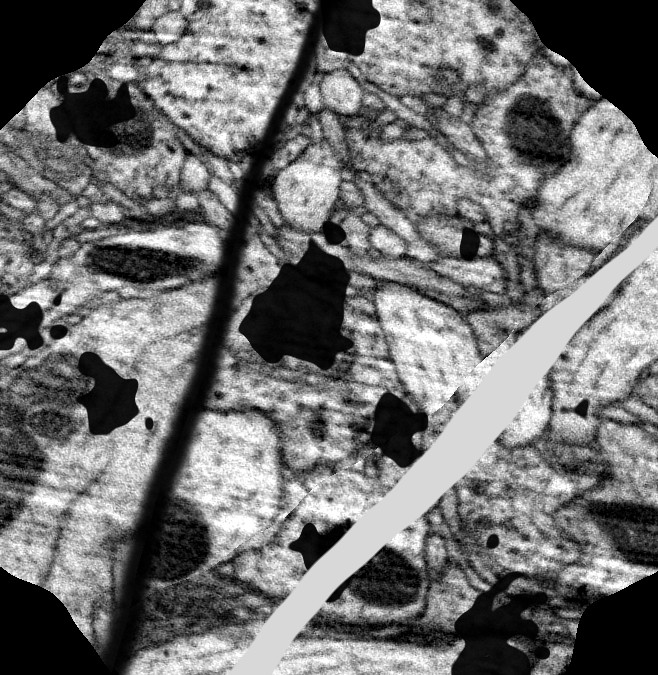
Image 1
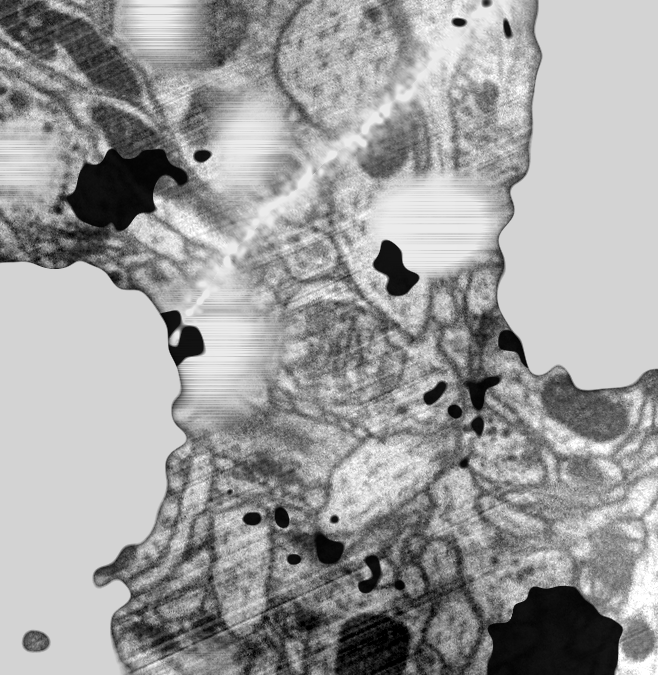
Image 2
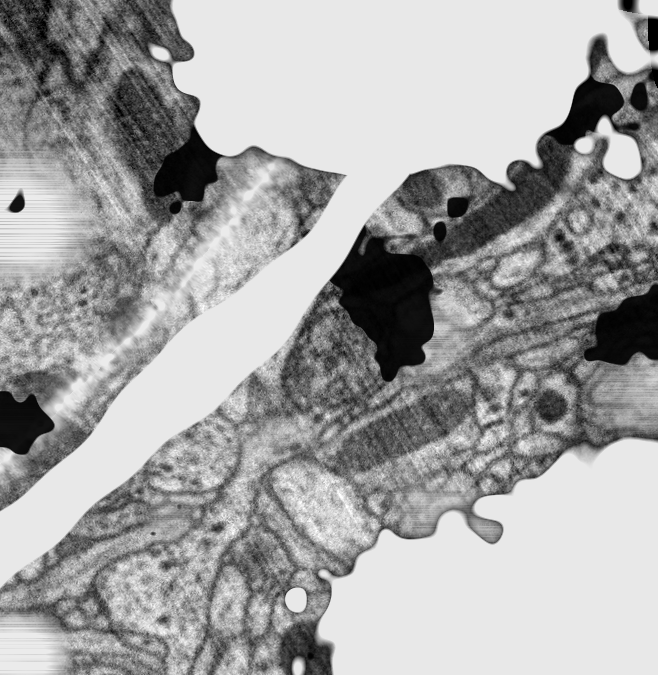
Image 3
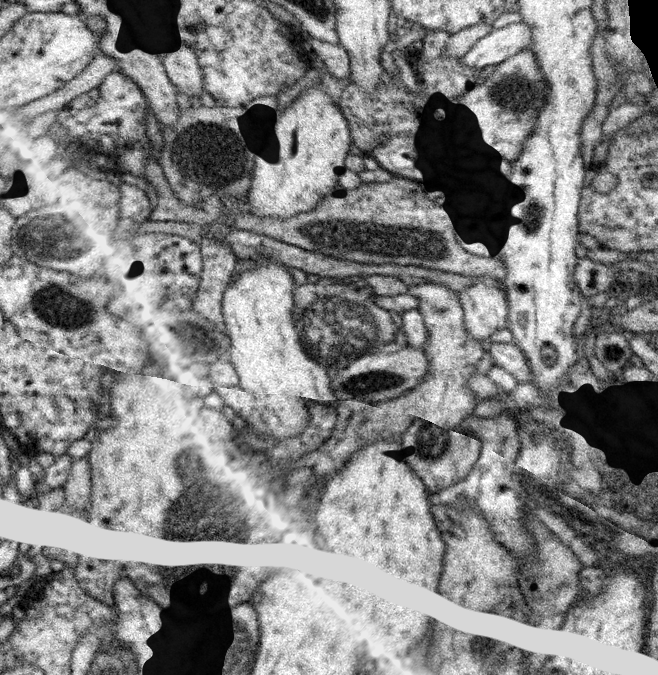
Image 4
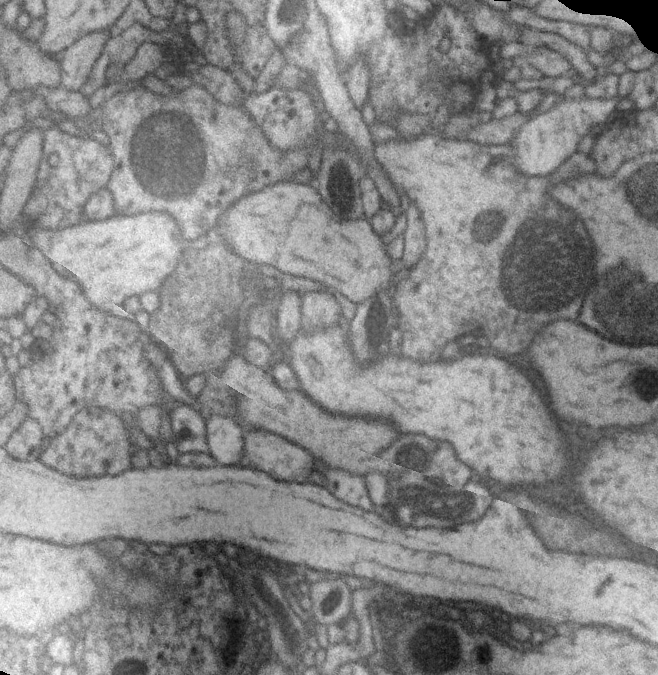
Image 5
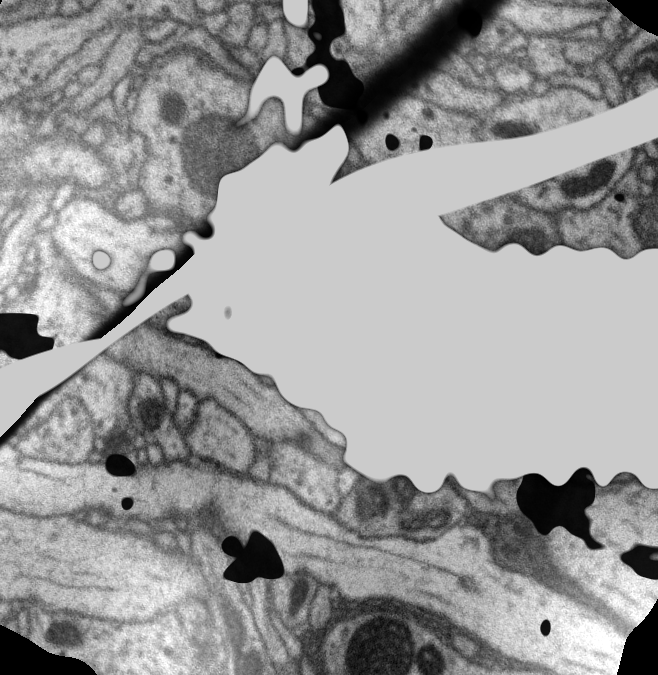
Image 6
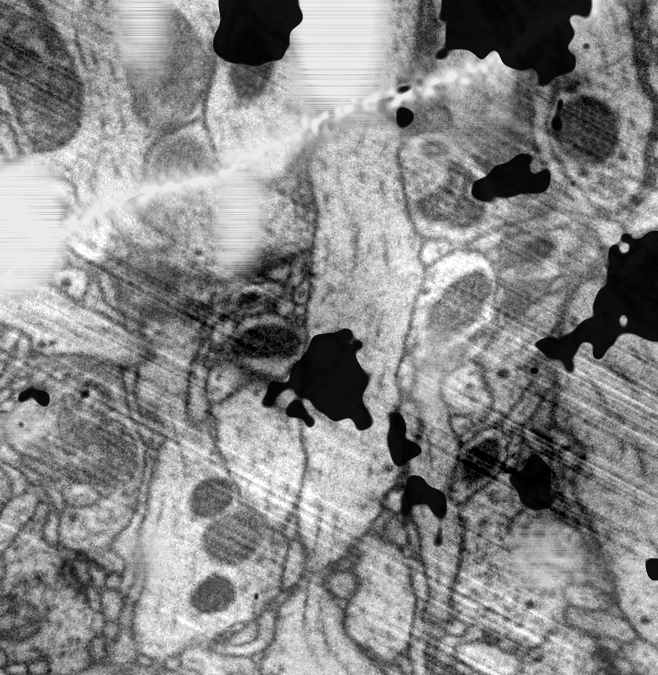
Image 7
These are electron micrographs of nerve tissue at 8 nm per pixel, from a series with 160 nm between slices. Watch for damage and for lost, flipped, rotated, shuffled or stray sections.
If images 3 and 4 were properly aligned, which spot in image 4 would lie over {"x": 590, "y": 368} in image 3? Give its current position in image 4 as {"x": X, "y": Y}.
{"x": 583, "y": 245}

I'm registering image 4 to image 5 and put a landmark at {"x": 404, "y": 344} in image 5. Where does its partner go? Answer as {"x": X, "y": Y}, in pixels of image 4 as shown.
{"x": 320, "y": 411}

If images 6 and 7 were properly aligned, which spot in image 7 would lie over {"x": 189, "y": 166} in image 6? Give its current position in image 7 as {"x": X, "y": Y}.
{"x": 258, "y": 555}

